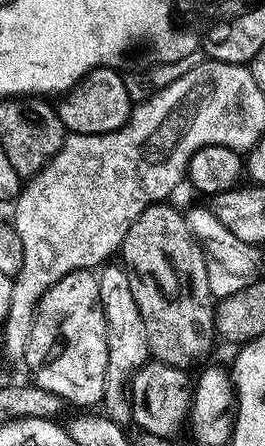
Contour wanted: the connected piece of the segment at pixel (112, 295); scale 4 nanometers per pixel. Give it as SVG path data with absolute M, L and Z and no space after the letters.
M102 265L97 274L99 300L103 304L107 328L107 376L103 410L111 420L129 424L133 422L133 377L139 372L139 368L150 361L151 355L147 344L147 328L143 328L143 316L139 316L139 304L135 304L135 295L131 292L129 273L125 271L124 265L113 265Z

